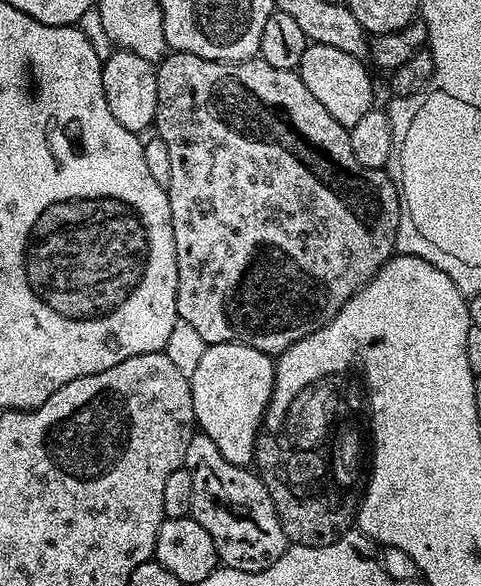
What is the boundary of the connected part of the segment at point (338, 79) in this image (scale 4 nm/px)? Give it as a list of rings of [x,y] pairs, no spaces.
[[[309,44],[302,55],[298,70],[302,83],[310,87],[314,99],[338,119],[338,123],[351,127],[374,108],[372,101],[372,77],[368,74],[369,66],[359,57],[346,55],[346,51],[338,51],[338,47]]]

